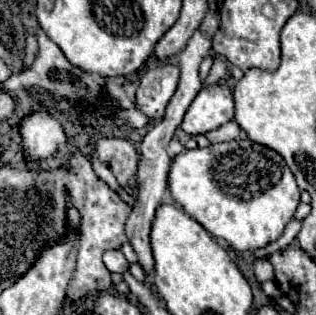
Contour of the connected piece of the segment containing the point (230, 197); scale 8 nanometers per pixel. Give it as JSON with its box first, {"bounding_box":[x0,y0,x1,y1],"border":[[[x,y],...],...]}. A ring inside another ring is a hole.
{"bounding_box":[169,139,299,251],"border":[[[249,139],[209,145],[205,149],[187,149],[175,155],[169,171],[169,193],[185,209],[185,213],[197,219],[213,237],[225,239],[235,251],[255,251],[277,241],[299,205],[299,187],[283,157],[277,151]]]}

